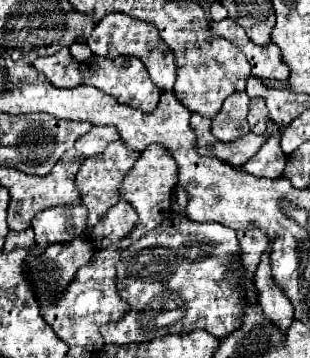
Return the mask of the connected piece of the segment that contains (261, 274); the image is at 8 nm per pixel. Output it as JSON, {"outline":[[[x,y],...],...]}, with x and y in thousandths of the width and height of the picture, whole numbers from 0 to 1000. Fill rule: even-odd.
{"outline":[[[871,690],[845,707],[839,740],[819,763],[819,791],[832,807],[839,852],[852,863],[858,891],[871,891],[903,925],[923,925],[948,897],[948,858],[923,818],[884,791],[877,757],[871,757]]]}

